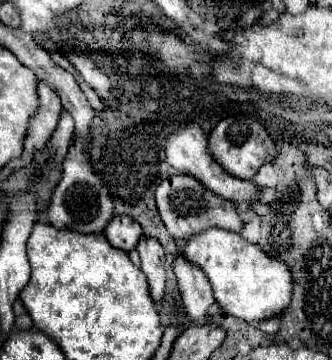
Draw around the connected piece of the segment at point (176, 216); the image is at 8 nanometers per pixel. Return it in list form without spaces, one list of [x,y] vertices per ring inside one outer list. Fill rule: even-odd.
[[[172,175],[164,179],[156,189],[156,207],[168,233],[180,241],[186,241],[186,237],[194,237],[194,233],[200,233],[202,229],[208,227],[222,227],[236,233],[240,233],[242,229],[238,209],[234,209],[230,201],[222,201],[220,197],[206,193],[206,187],[190,175]]]

